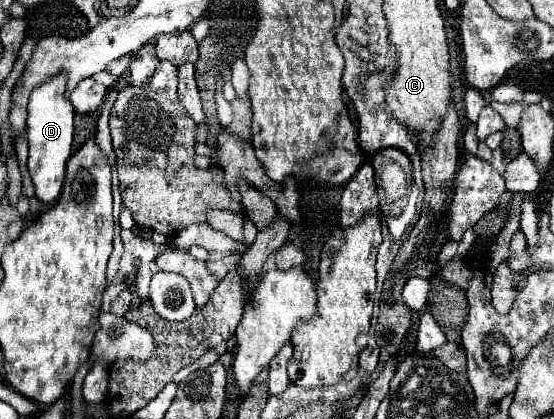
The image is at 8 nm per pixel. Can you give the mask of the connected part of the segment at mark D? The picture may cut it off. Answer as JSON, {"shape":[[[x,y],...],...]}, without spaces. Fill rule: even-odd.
{"shape":[[[65,72],[55,74],[55,78],[49,78],[31,90],[29,116],[27,116],[29,172],[35,184],[35,196],[43,204],[53,204],[57,200],[57,194],[61,194],[65,182],[65,164],[71,156],[71,144],[73,144],[73,118],[75,110],[67,98]]]}

